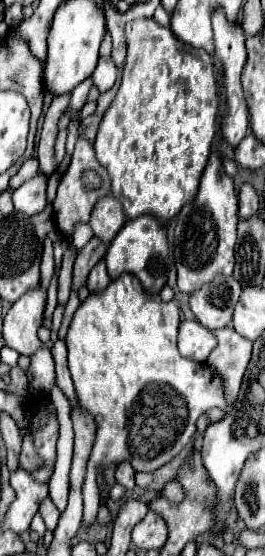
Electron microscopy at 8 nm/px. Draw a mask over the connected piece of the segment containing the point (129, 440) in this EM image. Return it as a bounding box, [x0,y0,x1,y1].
[67,273,229,525]

